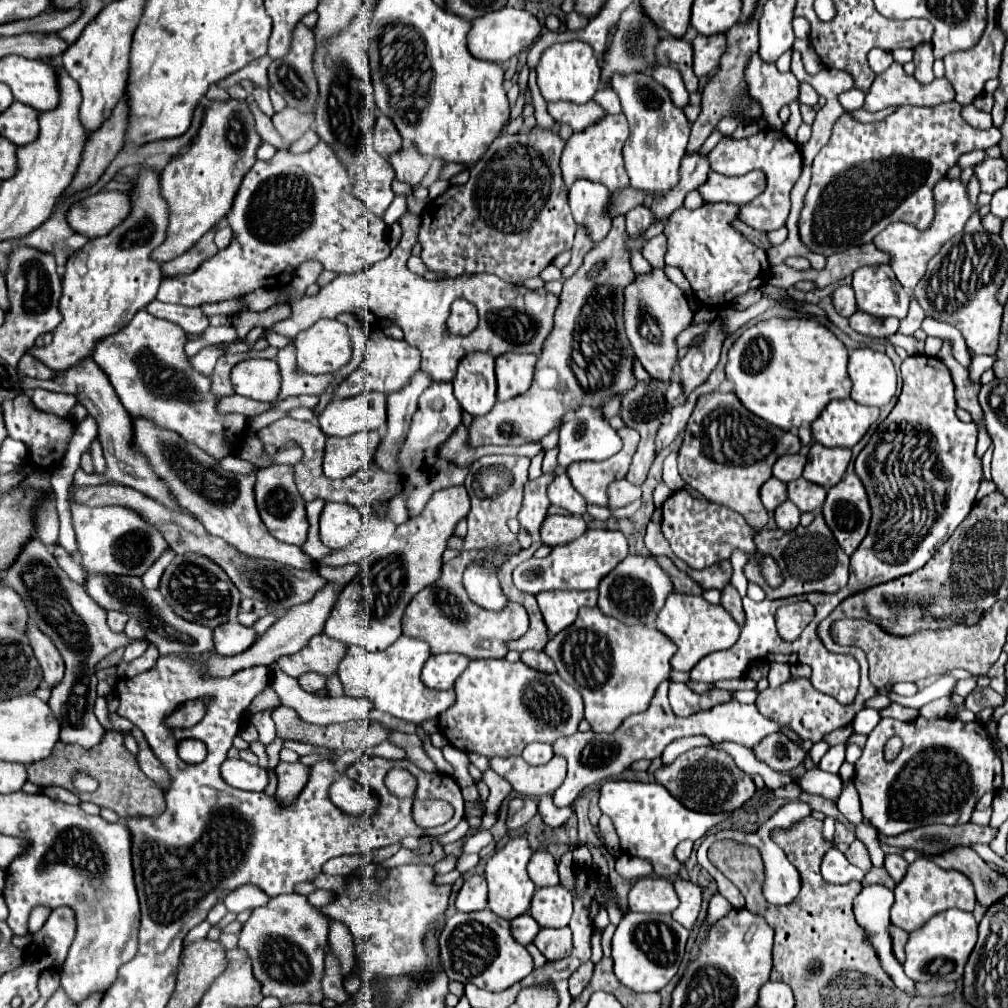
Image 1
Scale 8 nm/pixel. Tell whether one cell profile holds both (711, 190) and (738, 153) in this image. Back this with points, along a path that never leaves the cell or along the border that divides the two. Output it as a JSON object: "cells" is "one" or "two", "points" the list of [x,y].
{"cells":"two","points":[[711,171],[717,171],[726,176],[743,176],[743,174],[747,174],[752,169],[762,170],[764,177],[766,177],[766,183]]}

